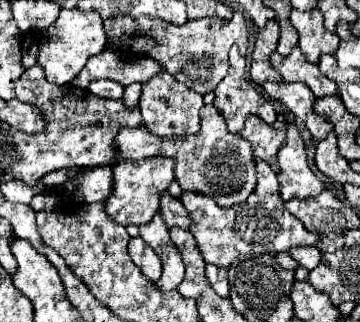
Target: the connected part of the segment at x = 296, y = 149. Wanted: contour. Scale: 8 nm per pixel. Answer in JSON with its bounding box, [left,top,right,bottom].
[279,124,323,202]

